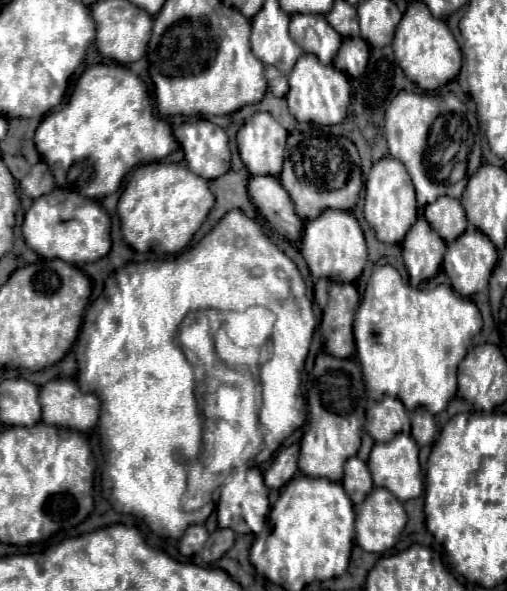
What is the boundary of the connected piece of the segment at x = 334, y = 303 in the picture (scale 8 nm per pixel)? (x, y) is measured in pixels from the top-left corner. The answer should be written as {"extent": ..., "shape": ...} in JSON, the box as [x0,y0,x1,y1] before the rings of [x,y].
{"extent":[315,278,359,358],"shape":[[[321,278],[315,282],[315,302],[323,310],[321,336],[325,350],[337,358],[349,358],[355,352],[351,326],[355,310],[359,308],[357,288]]]}

